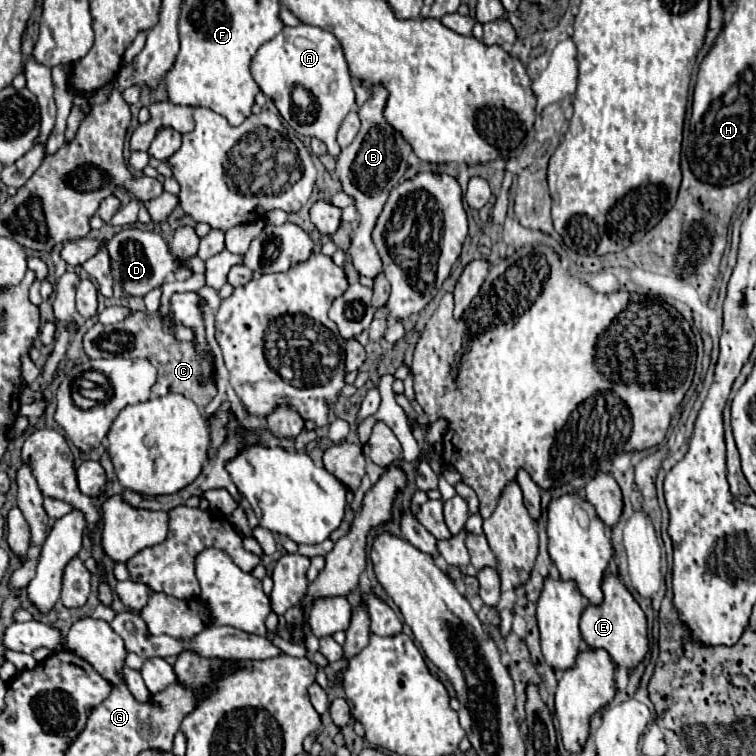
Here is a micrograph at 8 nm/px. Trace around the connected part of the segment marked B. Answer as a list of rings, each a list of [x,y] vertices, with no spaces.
[[[374,84],[372,94],[366,100],[366,104],[362,104],[362,108],[358,108],[358,116],[362,120],[358,136],[354,138],[354,142],[350,146],[342,148],[340,156],[336,158],[336,174],[342,182],[342,190],[350,198],[354,198],[356,210],[360,214],[360,220],[358,220],[358,226],[354,230],[352,244],[350,244],[350,258],[352,258],[358,274],[364,274],[370,278],[374,278],[376,274],[382,272],[382,262],[380,262],[380,256],[372,242],[372,230],[388,200],[390,190],[404,178],[404,174],[408,170],[406,160],[408,160],[408,154],[412,152],[410,144],[402,138],[402,134],[396,132],[394,128],[390,128],[390,124],[384,118],[386,100],[388,100],[386,88]]]

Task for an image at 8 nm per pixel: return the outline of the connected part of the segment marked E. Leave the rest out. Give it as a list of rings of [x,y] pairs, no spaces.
[[[606,572],[604,580],[602,580],[602,592],[604,592],[602,604],[600,606],[588,604],[582,612],[582,618],[580,618],[582,638],[586,640],[586,644],[590,648],[604,648],[612,656],[614,664],[626,666],[632,670],[648,652],[646,614],[642,612],[640,604],[630,594],[630,590],[624,586],[624,582],[620,580],[618,574]]]

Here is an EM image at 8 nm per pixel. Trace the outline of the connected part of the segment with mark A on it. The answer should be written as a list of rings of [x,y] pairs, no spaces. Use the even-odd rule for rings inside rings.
[[[298,24],[296,28],[284,26],[278,36],[274,36],[270,42],[266,42],[258,54],[252,60],[252,76],[264,96],[272,98],[282,118],[302,136],[312,136],[322,140],[330,154],[336,156],[336,148],[340,150],[336,142],[338,126],[342,124],[344,116],[354,110],[356,98],[350,84],[350,70],[342,52],[340,42],[334,34],[310,26],[310,24]],[[304,86],[312,98],[314,98],[314,112],[308,110],[294,110],[292,104],[292,88]]]

